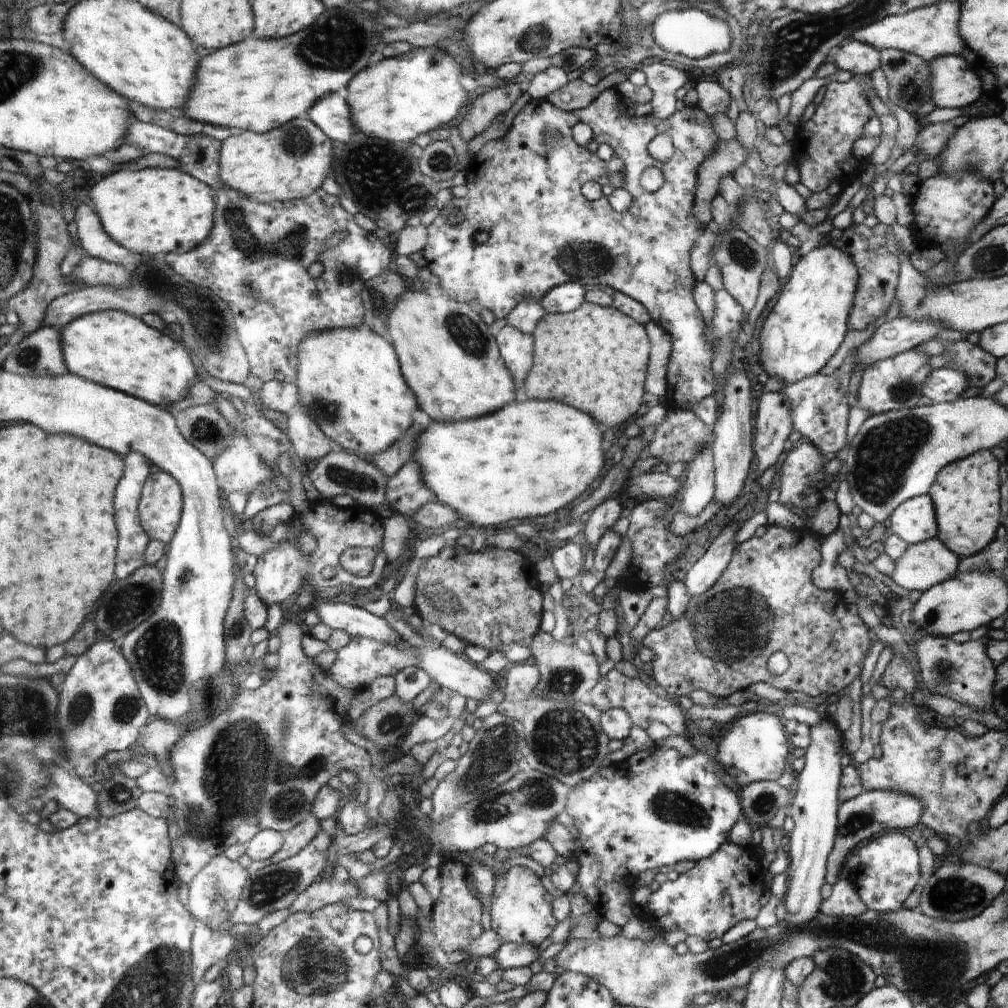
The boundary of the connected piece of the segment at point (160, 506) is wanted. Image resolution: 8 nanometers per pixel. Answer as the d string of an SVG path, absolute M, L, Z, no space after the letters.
M156 470L155 478L146 483L139 506L142 526L150 540L168 545L176 536L183 511L180 483L173 475Z

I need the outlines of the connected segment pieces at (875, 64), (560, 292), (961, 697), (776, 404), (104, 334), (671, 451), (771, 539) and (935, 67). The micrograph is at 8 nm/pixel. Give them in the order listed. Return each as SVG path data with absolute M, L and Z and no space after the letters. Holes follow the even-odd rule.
M852 38L835 47L832 55L838 69L848 70L853 75L870 75L876 68L881 68L879 50Z
M579 283L561 284L550 289L540 303L546 313L574 312L580 304L584 304L584 288Z
M934 635L922 637L912 648L919 660L920 680L924 681L928 690L934 694L953 698L960 704L976 707L978 710L989 708L993 699L992 689L997 674L992 659L985 651L987 642L987 637L977 640L970 639L965 643L956 643L950 637L937 637Z
M782 391L758 394L760 404L754 421L753 451L760 476L778 462L793 424L790 403Z
M103 310L85 314L69 322L60 332L65 365L80 378L122 390L124 394L134 394L163 408L186 398L197 383L196 368L184 344L178 344L127 312Z
M669 408L663 422L657 424L649 444L652 456L664 463L689 463L704 446L710 446L712 427L689 409Z
M770 525L768 531L762 537L753 536L750 539L738 544L737 549L732 555L729 567L724 570L718 582L711 586L706 592L693 596L690 599L688 608L678 618L673 618L671 623L666 626L658 626L651 630L640 642L641 646L648 647L654 653L652 659L652 676L654 680L666 689L668 694L688 695L694 690L706 690L708 694L716 696L726 696L738 690L746 690L750 684L766 683L774 688L780 690L804 692L810 696L820 696L826 698L831 694L840 695L842 691L850 684L856 675L859 674L863 667L864 658L867 657L868 652L872 646L870 636L868 636L867 624L862 620L858 614L851 614L848 610L848 604L844 599L843 592L839 591L825 591L814 586L812 580L812 573L814 568L821 562L821 555L819 552L819 538L815 536L808 528L803 530L786 530L779 525ZM774 652L784 652L788 656L790 667L786 672L780 676L773 676L766 667L768 657Z
M944 55L929 64L931 100L940 108L964 108L976 103L984 91L980 76L959 56Z

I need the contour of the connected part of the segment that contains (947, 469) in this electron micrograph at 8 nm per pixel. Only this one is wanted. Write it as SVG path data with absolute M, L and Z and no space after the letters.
M990 450L951 462L938 471L929 495L934 503L937 537L958 556L972 556L984 550L1001 525L999 461Z

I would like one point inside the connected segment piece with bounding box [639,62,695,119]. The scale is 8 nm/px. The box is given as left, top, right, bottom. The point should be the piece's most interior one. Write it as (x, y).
(663, 80)

